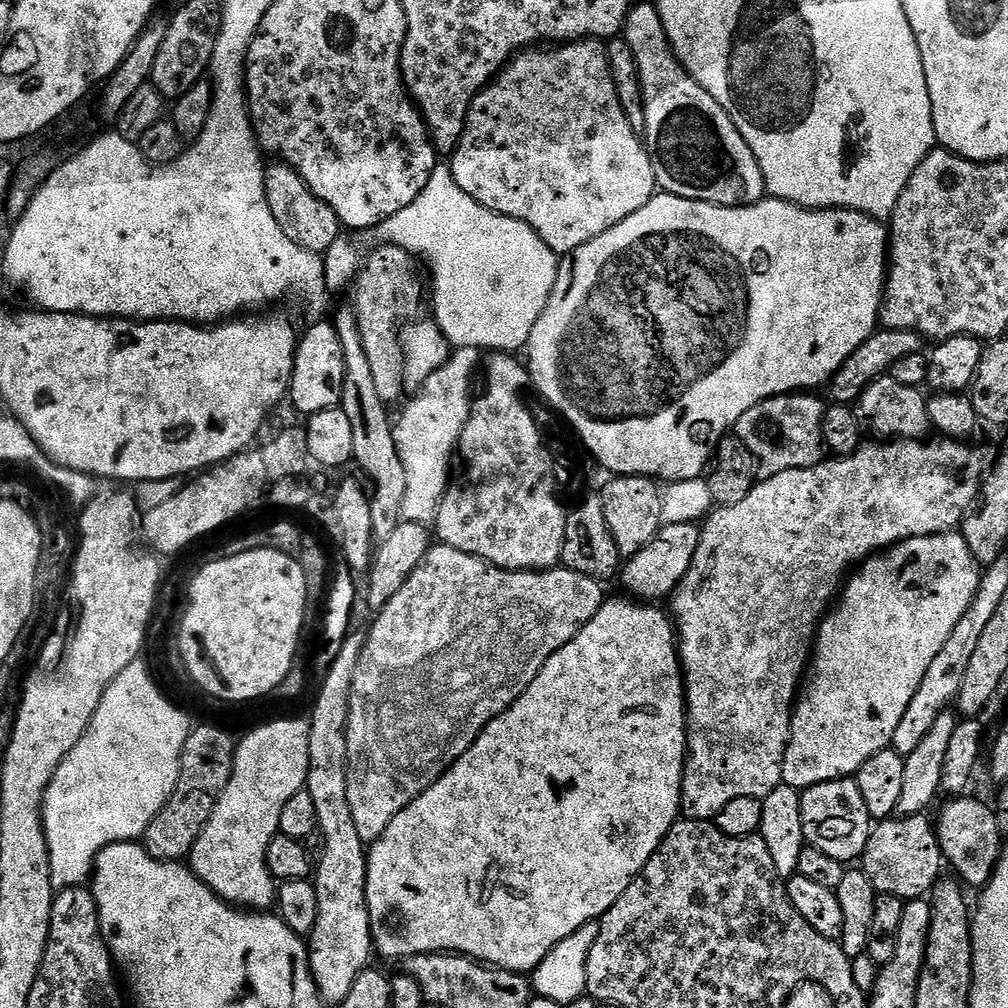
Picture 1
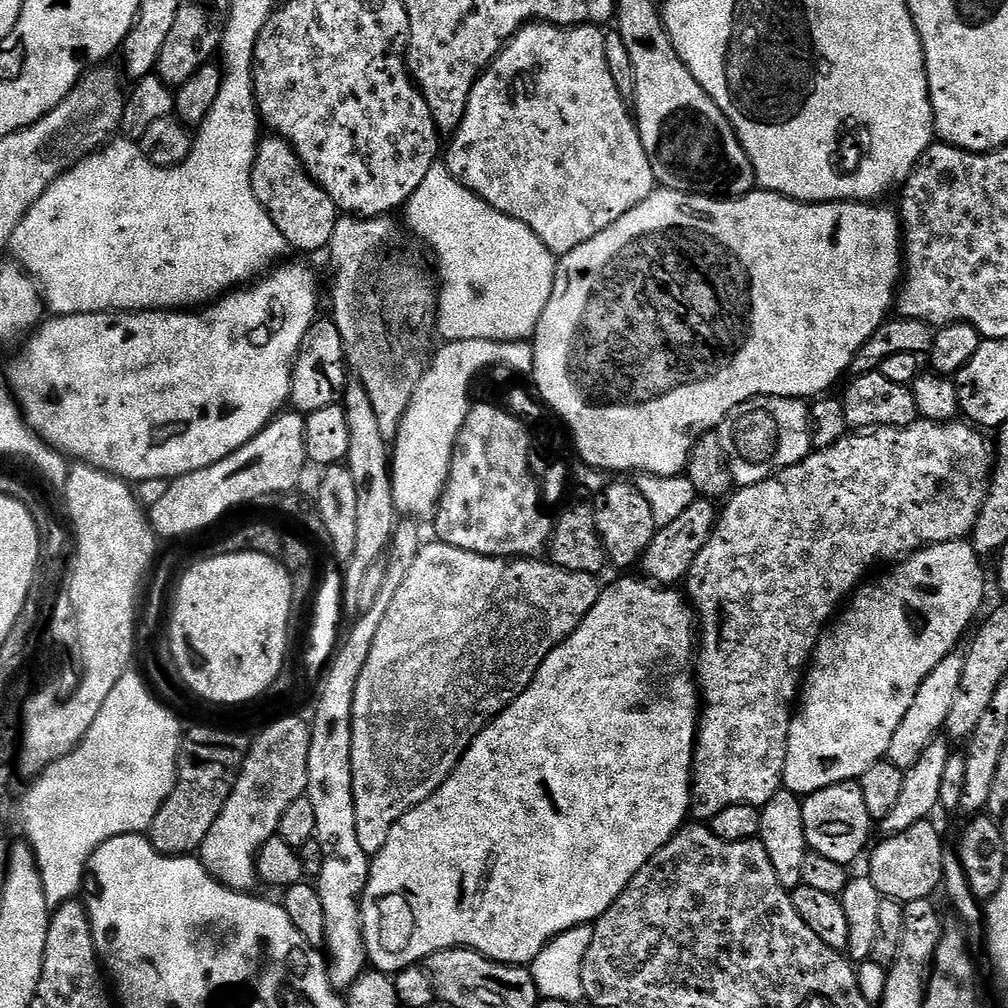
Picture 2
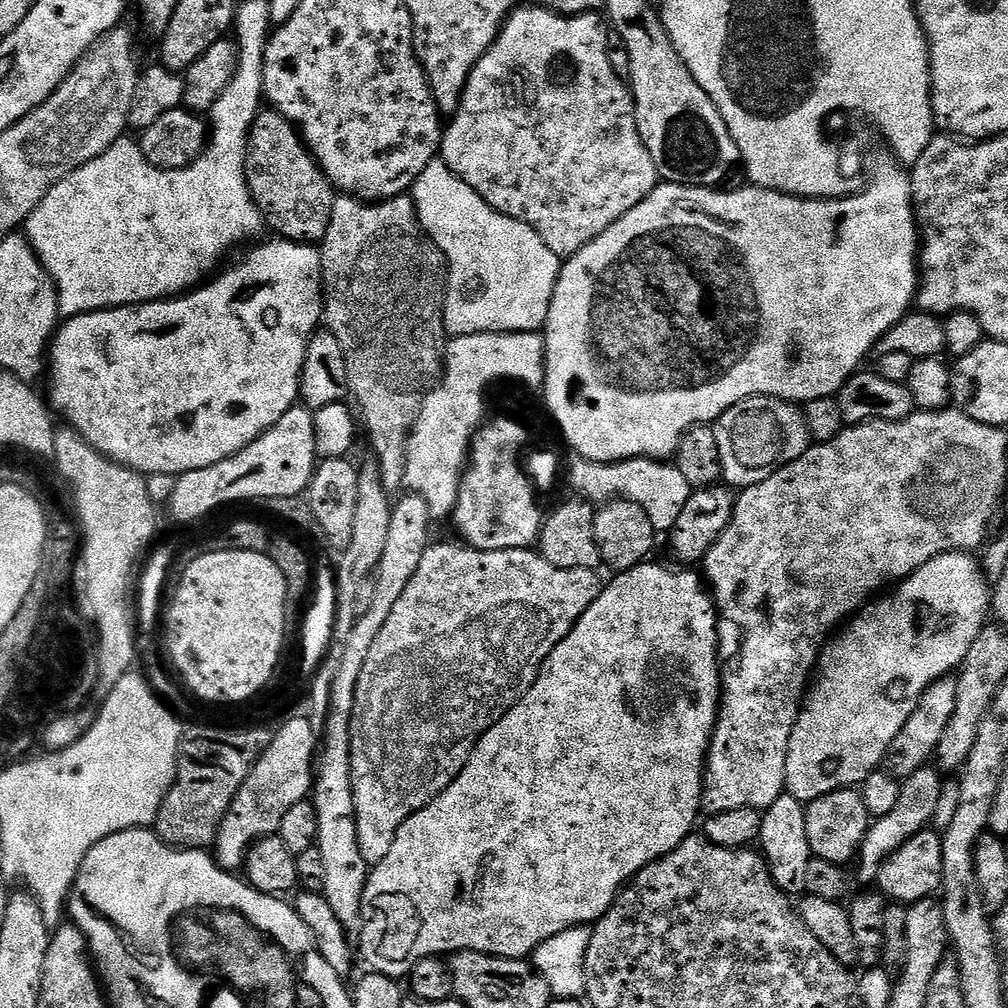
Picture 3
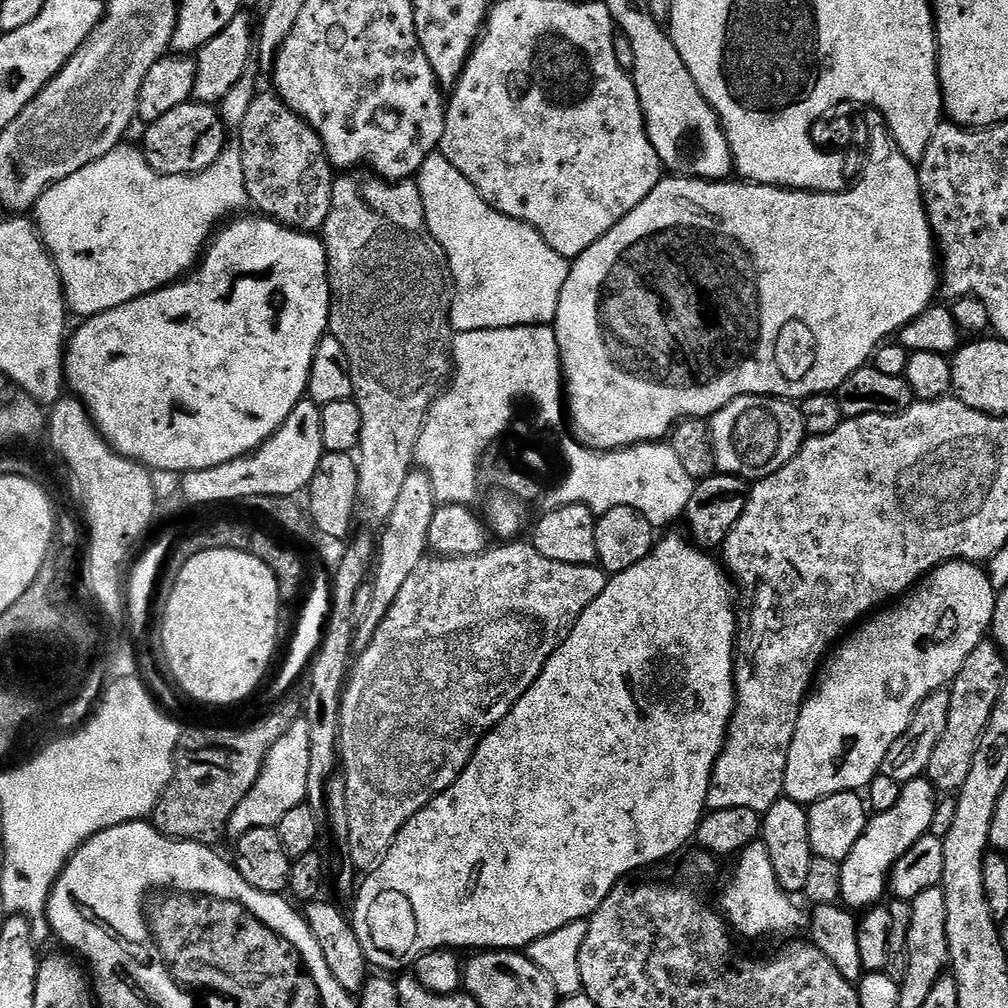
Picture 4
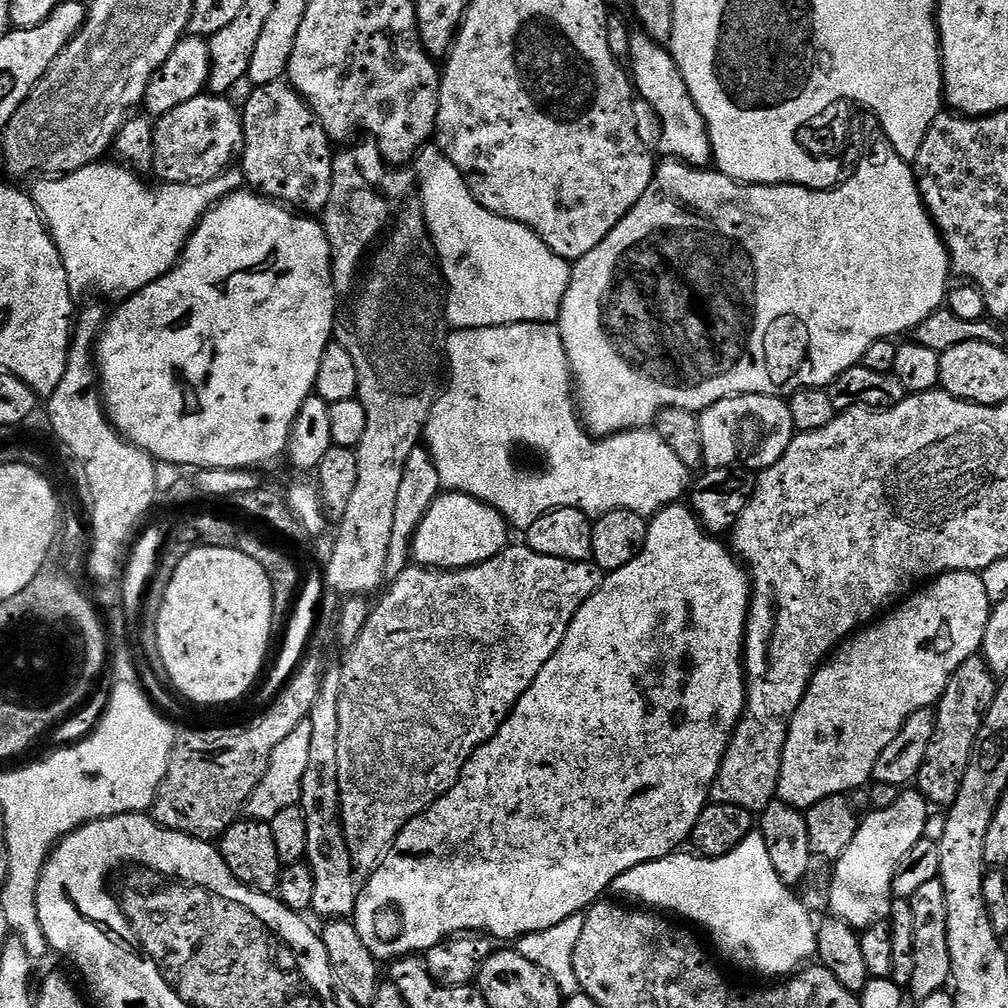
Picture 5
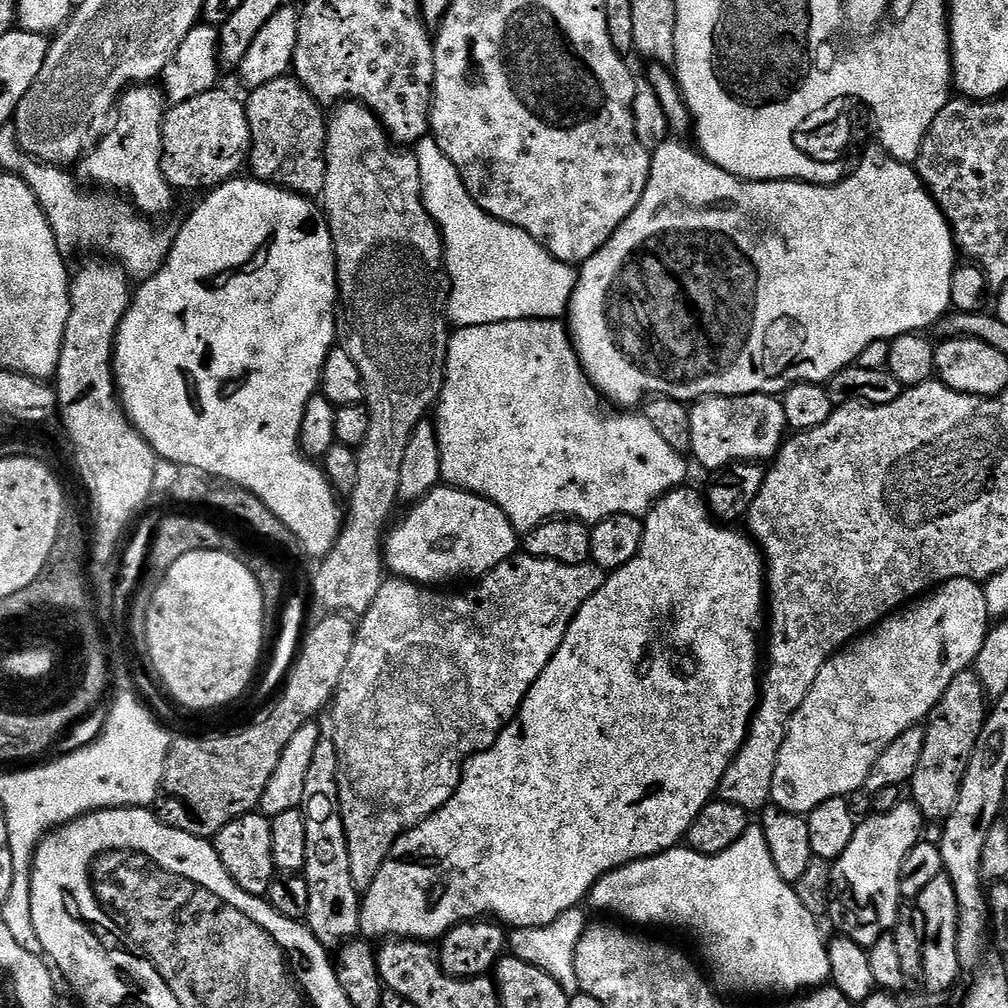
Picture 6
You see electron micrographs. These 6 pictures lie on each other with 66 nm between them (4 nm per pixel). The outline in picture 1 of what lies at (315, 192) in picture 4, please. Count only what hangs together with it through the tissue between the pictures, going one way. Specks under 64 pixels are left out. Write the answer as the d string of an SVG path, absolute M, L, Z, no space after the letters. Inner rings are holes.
M283 162L269 163L264 169L264 186L266 188L266 202L270 202L270 214L274 214L278 226L282 226L282 234L290 238L300 248L311 252L323 253L334 246L334 242L342 234L342 225L338 214L302 182L302 178L295 170Z

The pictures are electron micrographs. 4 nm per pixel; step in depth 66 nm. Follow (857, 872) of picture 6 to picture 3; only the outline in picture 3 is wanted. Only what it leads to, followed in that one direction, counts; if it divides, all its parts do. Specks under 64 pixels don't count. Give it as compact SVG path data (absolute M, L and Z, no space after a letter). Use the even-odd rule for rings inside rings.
M932 766L919 768L917 772L910 774L902 781L894 810L890 810L890 814L873 819L868 832L864 835L864 843L861 844L858 853L858 865L860 864L862 879L868 880L868 882L875 881L876 875L884 865L885 858L892 854L898 846L902 846L902 842L906 842L914 834L925 831L931 825L941 791L941 773Z

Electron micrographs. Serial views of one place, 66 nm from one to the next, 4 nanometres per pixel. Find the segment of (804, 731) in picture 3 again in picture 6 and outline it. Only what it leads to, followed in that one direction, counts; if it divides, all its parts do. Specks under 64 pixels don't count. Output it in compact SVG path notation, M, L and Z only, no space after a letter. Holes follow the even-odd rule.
M951 580L939 585L935 590L929 591L927 595L917 599L911 606L904 606L893 612L891 616L881 620L875 628L857 636L852 643L845 644L840 651L828 659L826 666L822 666L822 670L818 670L818 678L814 678L814 686L810 686L810 694L806 694L806 702L802 702L802 706L798 706L798 710L790 722L786 742L782 742L782 750L778 754L778 766L774 766L771 803L782 810L807 814L818 806L822 806L822 802L826 802L830 798L835 796L848 798L851 797L851 792L861 791L874 762L878 762L878 758L888 749L890 742L894 742L894 738L898 738L898 734L917 727L921 721L931 716L932 707L946 694L946 686L950 686L950 682L954 682L958 673L969 671L975 665L976 655L978 650L982 650L982 642L986 638L989 627L990 617L983 587L975 580Z

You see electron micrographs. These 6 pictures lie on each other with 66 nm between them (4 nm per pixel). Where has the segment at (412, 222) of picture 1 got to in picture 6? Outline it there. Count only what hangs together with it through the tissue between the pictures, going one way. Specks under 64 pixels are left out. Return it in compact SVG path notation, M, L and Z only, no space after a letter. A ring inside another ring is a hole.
M431 138L421 140L419 144L415 145L414 151L416 161L418 162L418 174L422 182L422 194L420 196L424 200L426 210L432 215L433 222L440 229L440 236L444 240L444 266L448 270L448 279L450 281L450 291L446 305L446 315L449 321L456 328L469 328L470 326L478 326L479 324L501 324L507 320L560 320L563 317L563 312L565 315L571 309L572 295L576 289L576 281L578 279L577 269L573 265L551 256L539 242L534 238L530 238L530 234L526 234L506 222L495 220L493 216L486 214L486 210L482 210L478 206L478 202L474 202L474 198L470 198L470 194L466 190L466 186L454 166L454 162L450 162L450 158L446 158L446 154L442 154L442 150L436 145L435 140Z

